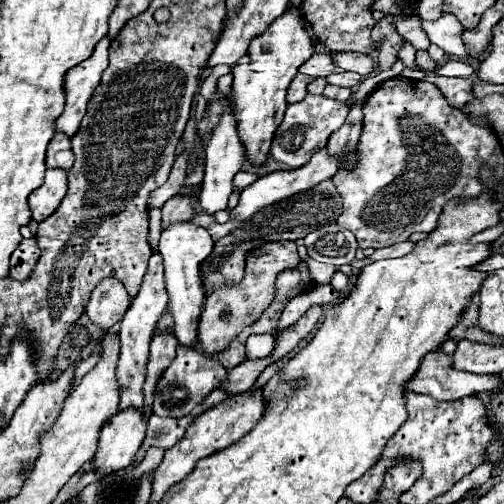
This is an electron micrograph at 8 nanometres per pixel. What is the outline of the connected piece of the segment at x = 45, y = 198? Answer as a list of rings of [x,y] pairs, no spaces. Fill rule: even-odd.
[[[46,169],[44,183],[36,191],[32,191],[28,197],[28,205],[32,209],[32,219],[40,223],[46,217],[50,217],[58,209],[60,201],[64,199],[66,189],[68,189],[66,171]]]

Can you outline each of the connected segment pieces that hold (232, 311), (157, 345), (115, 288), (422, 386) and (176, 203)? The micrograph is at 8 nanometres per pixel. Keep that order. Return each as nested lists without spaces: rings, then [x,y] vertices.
[[[272,241],[272,243],[260,243],[254,247],[254,251],[248,253],[246,257],[246,269],[244,269],[244,279],[234,285],[224,285],[216,287],[208,297],[206,305],[200,315],[200,329],[198,329],[198,343],[202,351],[214,355],[230,345],[230,341],[250,323],[254,323],[262,311],[272,303],[274,295],[274,281],[276,275],[284,269],[294,269],[300,261],[300,255],[296,251],[294,241]]]
[[[156,331],[150,343],[150,361],[148,361],[148,373],[144,383],[144,413],[152,413],[152,393],[156,387],[156,379],[162,375],[162,371],[168,367],[168,363],[176,357],[178,341],[170,331]]]
[[[116,277],[102,279],[90,295],[86,305],[86,315],[92,323],[100,325],[108,331],[114,323],[118,323],[130,305],[130,295],[124,291],[124,285]]]
[[[432,351],[430,355],[424,355],[424,359],[420,361],[420,371],[416,371],[416,375],[404,385],[404,389],[432,395],[440,401],[454,401],[466,395],[492,391],[494,387],[498,387],[498,383],[498,375],[476,375],[458,371],[452,367],[450,355]]]
[[[174,195],[162,207],[162,231],[166,231],[170,225],[190,221],[192,217],[194,217],[194,197]]]

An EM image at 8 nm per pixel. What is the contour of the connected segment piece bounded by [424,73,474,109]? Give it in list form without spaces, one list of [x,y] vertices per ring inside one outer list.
[[[430,73],[424,77],[426,81],[434,83],[436,87],[440,87],[442,95],[446,97],[449,105],[458,109],[464,109],[464,105],[474,99],[472,95],[472,87],[474,83],[470,79],[460,79],[460,77],[438,77],[436,73]]]

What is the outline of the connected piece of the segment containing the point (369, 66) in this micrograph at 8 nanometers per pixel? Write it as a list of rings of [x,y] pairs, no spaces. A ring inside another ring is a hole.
[[[316,43],[316,51],[318,53],[330,53],[332,61],[340,69],[354,71],[354,73],[358,73],[362,77],[370,75],[372,69],[374,69],[374,61],[368,55],[362,55],[362,53],[334,53],[334,51],[328,51],[328,47],[324,47],[324,43]]]

